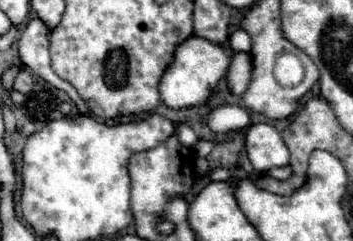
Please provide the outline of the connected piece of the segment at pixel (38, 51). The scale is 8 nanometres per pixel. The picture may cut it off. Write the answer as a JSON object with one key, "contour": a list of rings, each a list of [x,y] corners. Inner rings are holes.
{"contour":[[[31,19],[19,39],[19,61],[29,67],[33,73],[37,73],[39,77],[43,77],[47,83],[51,83],[53,87],[65,91],[71,101],[77,105],[79,114],[89,115],[88,106],[83,103],[83,99],[77,95],[75,87],[71,87],[71,83],[59,79],[55,75],[55,71],[51,69],[51,61],[49,61],[49,39],[47,39],[47,27],[43,25],[43,21],[39,19]]]}

